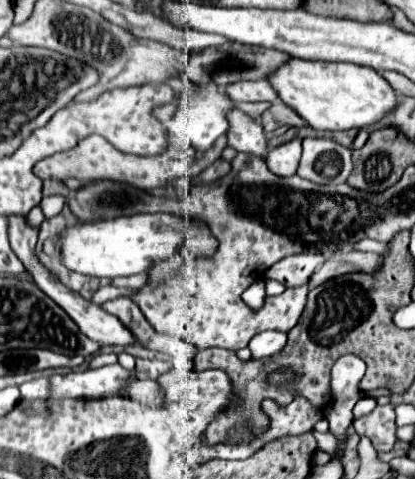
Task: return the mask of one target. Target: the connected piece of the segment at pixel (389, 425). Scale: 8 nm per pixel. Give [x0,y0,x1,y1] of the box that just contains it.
[353,403,397,453]

